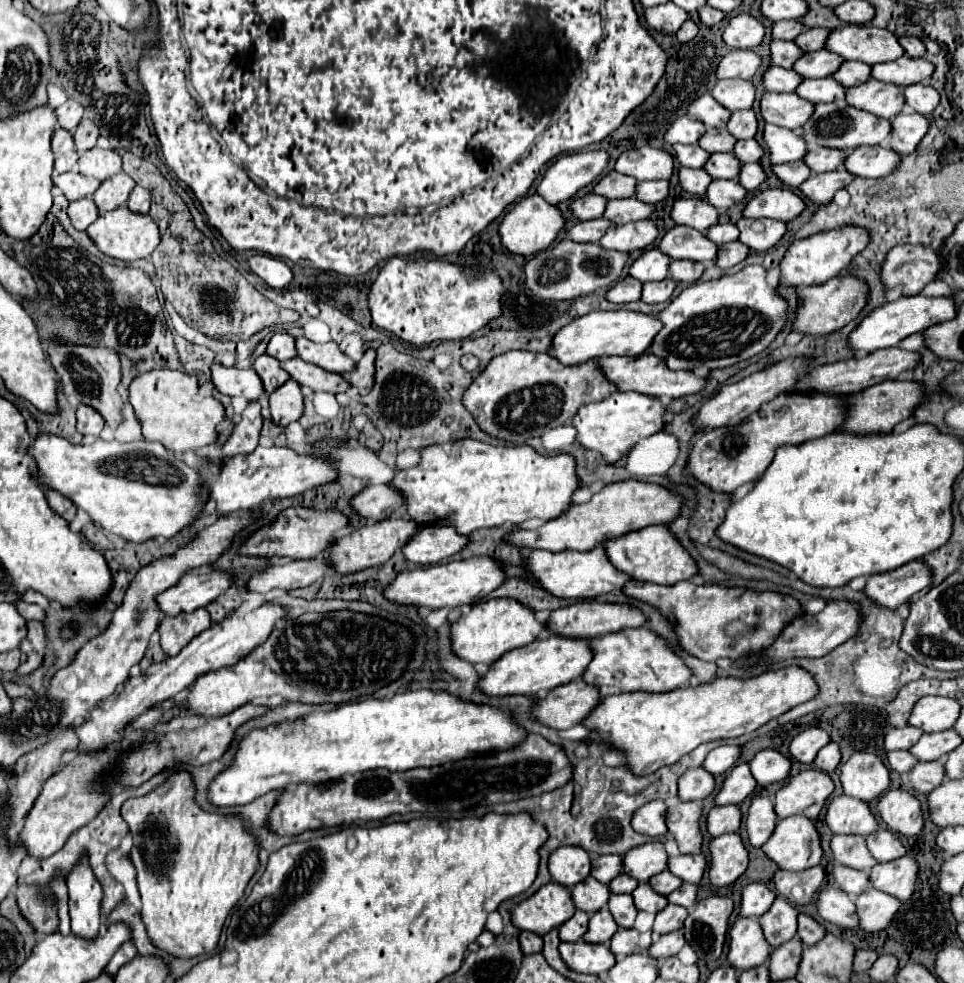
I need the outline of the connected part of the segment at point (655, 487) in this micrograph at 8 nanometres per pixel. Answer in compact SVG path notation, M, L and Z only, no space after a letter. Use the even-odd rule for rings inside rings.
M620 480L606 484L598 494L592 496L586 504L574 504L560 518L550 520L546 526L536 530L516 530L506 536L508 542L522 548L542 548L548 552L560 550L578 550L586 552L606 542L606 538L618 538L634 530L642 530L652 524L670 524L680 516L684 498L660 484L640 482L640 480Z

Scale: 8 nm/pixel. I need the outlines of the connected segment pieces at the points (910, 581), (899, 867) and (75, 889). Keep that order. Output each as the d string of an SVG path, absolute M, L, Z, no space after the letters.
M920 558L918 562L908 562L906 566L902 566L902 570L890 570L890 574L870 576L864 592L878 604L894 610L920 590L928 588L932 584L932 576L932 568Z
M902 856L892 862L876 864L870 872L870 882L872 888L906 900L914 894L914 886L918 882L918 862L914 862L912 856Z
M86 862L82 866L74 866L68 884L68 906L72 920L72 934L82 938L94 938L100 930L100 902L102 902L102 886L94 872Z

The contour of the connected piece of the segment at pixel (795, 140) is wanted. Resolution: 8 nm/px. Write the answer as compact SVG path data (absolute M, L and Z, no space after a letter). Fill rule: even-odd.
M766 124L764 128L764 142L770 150L772 164L784 164L784 162L796 162L806 156L806 140L792 130L778 128L774 124Z

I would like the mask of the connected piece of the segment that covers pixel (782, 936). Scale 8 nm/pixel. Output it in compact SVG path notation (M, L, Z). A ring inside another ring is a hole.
M778 896L772 904L772 908L760 916L760 924L762 924L762 930L764 930L764 936L766 940L770 942L772 948L778 948L780 944L792 940L798 932L798 910L786 902L786 898Z

